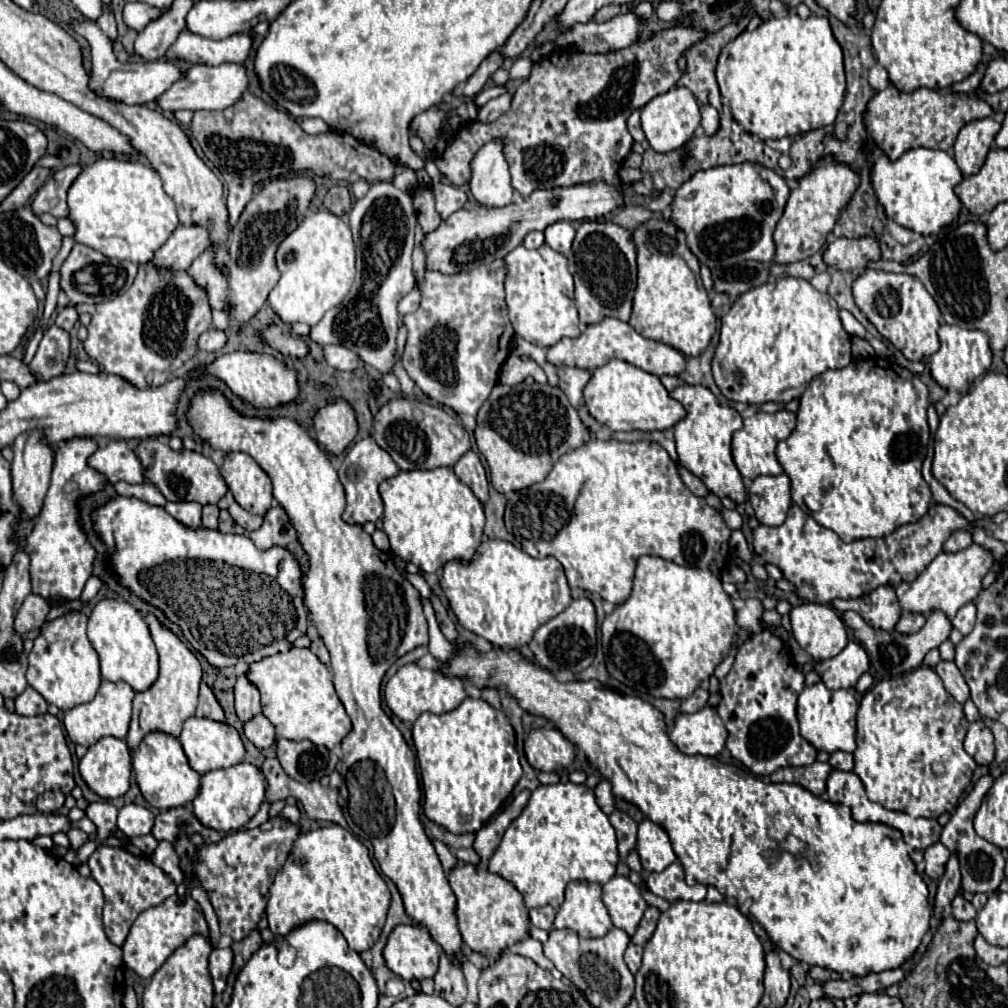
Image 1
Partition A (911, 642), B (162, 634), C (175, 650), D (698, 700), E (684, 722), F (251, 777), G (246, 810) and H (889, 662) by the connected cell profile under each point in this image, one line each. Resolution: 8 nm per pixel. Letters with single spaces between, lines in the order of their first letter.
A H
B C
D
E
F G

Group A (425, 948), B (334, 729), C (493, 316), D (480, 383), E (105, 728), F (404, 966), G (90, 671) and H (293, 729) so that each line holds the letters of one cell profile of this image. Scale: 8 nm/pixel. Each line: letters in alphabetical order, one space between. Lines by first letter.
A F
B H
C D
E
G

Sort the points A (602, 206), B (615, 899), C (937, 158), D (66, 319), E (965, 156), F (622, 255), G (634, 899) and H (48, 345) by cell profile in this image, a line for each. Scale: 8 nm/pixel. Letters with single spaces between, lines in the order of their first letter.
A
B G
C
D
E
F
H

